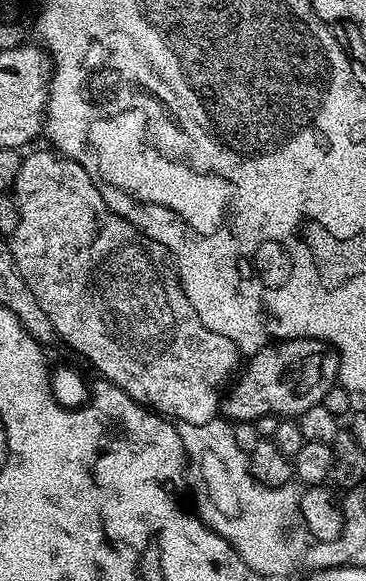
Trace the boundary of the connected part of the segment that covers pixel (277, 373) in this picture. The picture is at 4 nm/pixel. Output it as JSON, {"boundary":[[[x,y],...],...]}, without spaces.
{"boundary":[[[324,340],[270,342],[258,347],[248,360],[249,365],[240,369],[221,402],[220,411],[230,422],[255,422],[265,415],[298,418],[311,407],[320,405],[323,394],[339,380],[339,357]]]}

